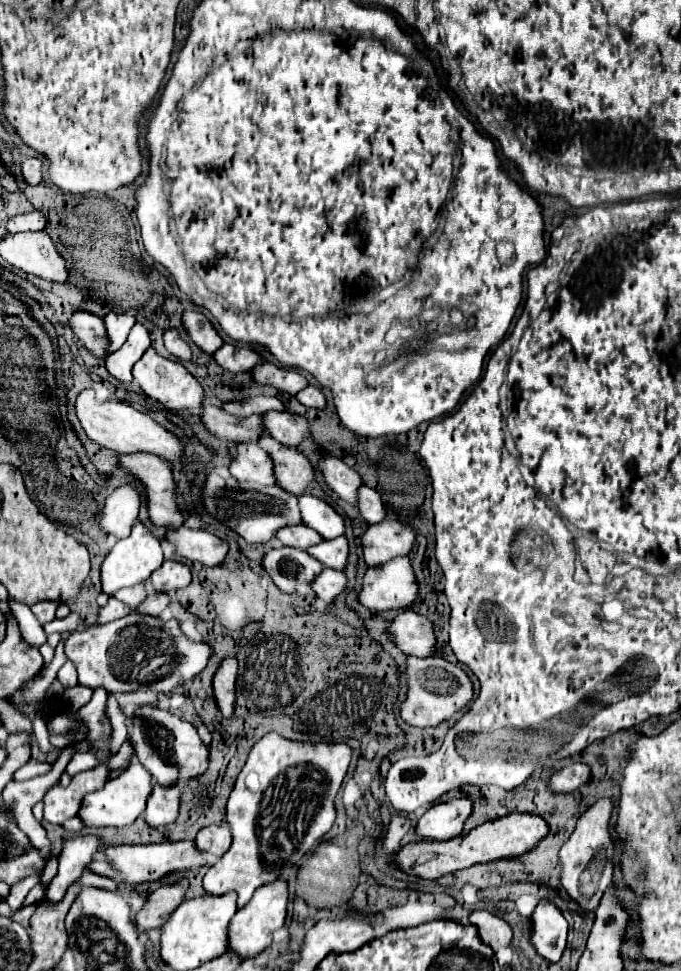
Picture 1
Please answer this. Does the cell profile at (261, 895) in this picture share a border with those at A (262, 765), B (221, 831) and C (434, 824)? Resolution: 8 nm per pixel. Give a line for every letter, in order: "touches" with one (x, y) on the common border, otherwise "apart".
A: touches (255, 890)
B: apart
C: apart

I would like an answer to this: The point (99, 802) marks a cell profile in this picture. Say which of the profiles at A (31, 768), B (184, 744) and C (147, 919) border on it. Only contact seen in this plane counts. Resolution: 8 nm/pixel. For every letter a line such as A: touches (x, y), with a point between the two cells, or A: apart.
A: apart
B: touches (146, 768)
C: apart

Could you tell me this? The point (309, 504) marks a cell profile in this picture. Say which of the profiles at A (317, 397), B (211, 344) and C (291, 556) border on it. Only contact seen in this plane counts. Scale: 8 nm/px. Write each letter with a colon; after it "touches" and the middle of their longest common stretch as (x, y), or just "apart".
A: apart
B: apart
C: apart

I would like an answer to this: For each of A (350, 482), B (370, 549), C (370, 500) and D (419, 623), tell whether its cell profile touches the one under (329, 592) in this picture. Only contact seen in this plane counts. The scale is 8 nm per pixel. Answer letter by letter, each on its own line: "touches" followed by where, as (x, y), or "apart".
A: apart
B: apart
C: apart
D: apart

